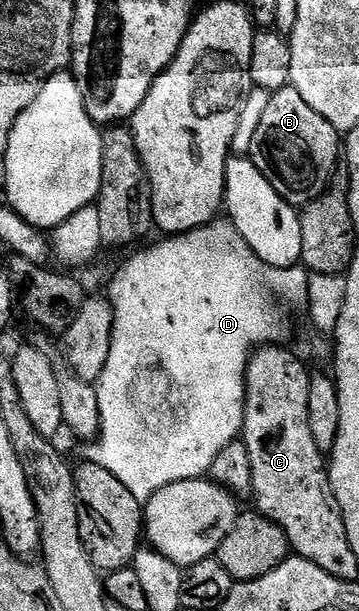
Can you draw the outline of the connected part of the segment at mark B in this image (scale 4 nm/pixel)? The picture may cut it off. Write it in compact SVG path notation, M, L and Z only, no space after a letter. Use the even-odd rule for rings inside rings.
M285 87L271 94L268 109L264 109L264 117L260 117L256 137L252 137L248 158L268 177L280 197L301 209L330 186L334 168L340 163L340 132L328 125L295 87Z

